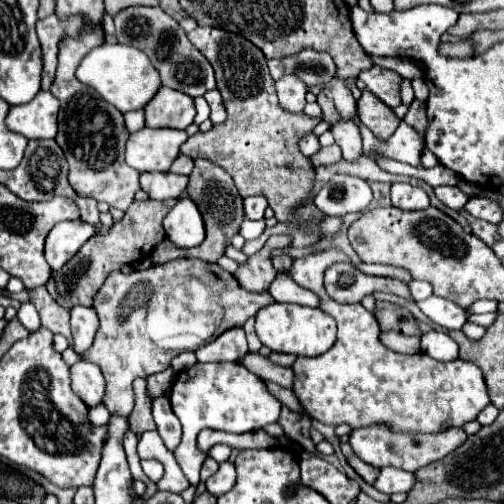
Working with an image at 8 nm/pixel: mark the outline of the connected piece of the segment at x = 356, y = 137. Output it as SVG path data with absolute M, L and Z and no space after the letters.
M340 119L338 123L334 123L330 127L330 131L332 131L336 143L342 149L344 159L352 161L352 159L356 159L356 157L362 155L362 137L360 137L360 131L358 131L356 123Z

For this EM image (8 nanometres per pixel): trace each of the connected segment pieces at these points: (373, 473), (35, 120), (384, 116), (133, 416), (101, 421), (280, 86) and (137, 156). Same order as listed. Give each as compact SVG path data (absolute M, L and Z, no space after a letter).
M342 443L342 453L344 453L344 457L346 457L346 461L348 461L348 465L366 481L366 483L374 483L376 479L378 479L378 469L374 469L372 465L366 465L364 461L360 461L358 457L356 457L356 453L350 449L350 445L348 443Z
M40 91L30 103L10 107L6 125L26 139L54 139L58 133L58 109L58 99L50 91Z
M362 89L358 113L362 123L378 137L390 137L390 133L394 133L394 129L400 125L394 111L388 105L382 105L382 101L378 101L378 97L374 97L368 89Z
M134 379L132 383L134 389L134 411L130 413L130 429L136 435L142 435L144 431L154 431L156 423L152 419L152 401L146 395L146 381L144 379Z
M100 405L98 409L90 409L88 411L88 423L90 425L106 425L110 419L110 413L104 405Z
M284 75L276 81L276 91L280 105L288 111L302 111L306 105L306 91L308 87L298 75Z
M144 127L136 133L130 133L126 143L126 163L138 169L140 173L166 171L170 167L148 167L148 165L172 165L180 153L180 145L186 139L188 139L186 131Z

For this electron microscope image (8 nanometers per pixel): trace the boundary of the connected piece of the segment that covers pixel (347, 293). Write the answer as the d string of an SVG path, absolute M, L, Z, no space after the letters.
M336 263L330 269L326 269L324 287L330 299L334 299L336 303L360 303L366 295L372 295L374 291L394 293L402 299L414 301L406 283L364 275L348 263Z

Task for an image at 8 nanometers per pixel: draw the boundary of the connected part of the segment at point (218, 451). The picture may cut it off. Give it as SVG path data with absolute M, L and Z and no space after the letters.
M214 445L214 447L210 449L210 457L216 459L218 463L228 461L228 459L230 459L230 453L232 453L232 449L230 449L228 445Z

